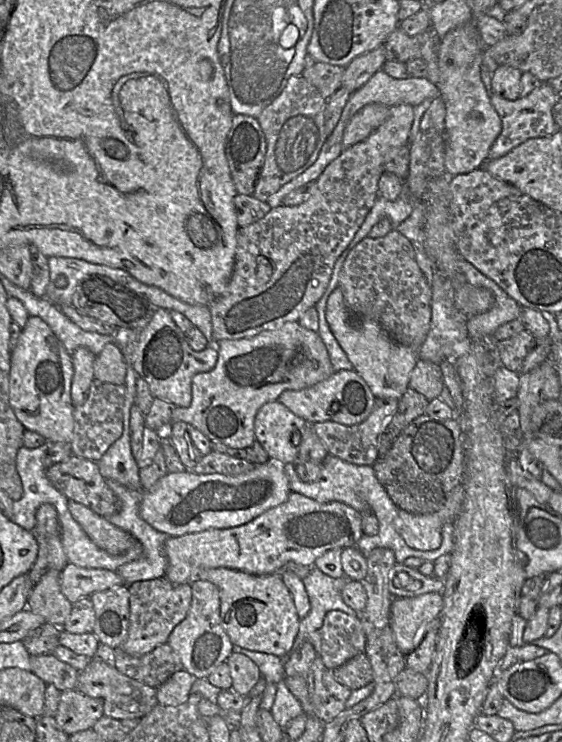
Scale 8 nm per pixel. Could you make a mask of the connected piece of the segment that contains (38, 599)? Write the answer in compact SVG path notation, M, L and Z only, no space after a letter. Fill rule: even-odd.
M50 569L41 576L29 594L27 609L42 616L47 623L62 628L73 603L61 592L59 574L59 571Z

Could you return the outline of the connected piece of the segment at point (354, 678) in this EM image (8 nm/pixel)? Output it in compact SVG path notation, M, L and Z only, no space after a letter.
M364 653L354 656L331 671L334 679L351 691L364 687L373 681L372 667Z

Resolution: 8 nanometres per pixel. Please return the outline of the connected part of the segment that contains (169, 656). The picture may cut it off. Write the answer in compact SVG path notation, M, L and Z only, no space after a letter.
M167 643L141 656L132 656L120 648L114 648L113 666L122 674L155 688L163 684L175 672L183 670L179 656Z

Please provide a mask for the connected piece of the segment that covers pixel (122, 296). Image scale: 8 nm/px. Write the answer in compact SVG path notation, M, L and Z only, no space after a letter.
M101 274L89 275L78 284L72 296L71 307L81 316L127 330L142 330L157 312L156 306L144 295Z

